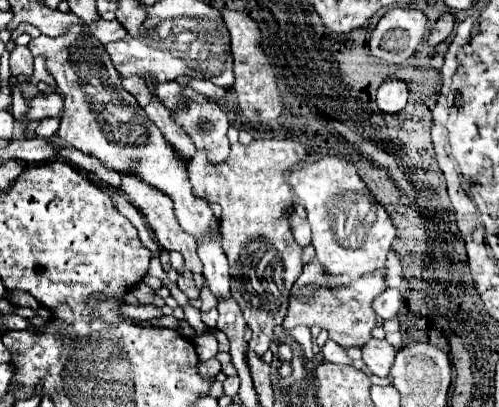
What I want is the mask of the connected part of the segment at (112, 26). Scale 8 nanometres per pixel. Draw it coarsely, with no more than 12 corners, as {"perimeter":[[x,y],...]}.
{"perimeter":[[99,21],[95,27],[85,27],[99,41],[119,41],[127,31],[113,21]]}

